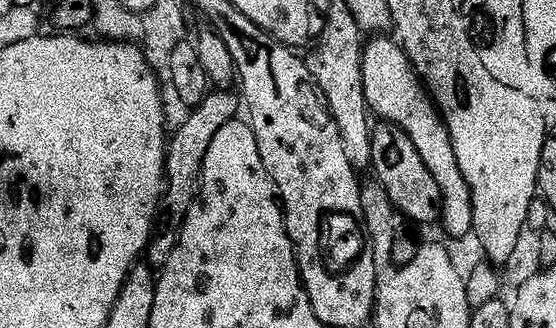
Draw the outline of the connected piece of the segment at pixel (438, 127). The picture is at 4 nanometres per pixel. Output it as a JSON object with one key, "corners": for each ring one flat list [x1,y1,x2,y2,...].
{"corners":[[373,37,363,47,361,72,369,111,375,117,377,114,385,123,398,126,402,132,406,132,406,136,410,136,414,148,418,148,418,156,422,156,422,164,430,168,430,176,434,176,438,184,442,203,442,227,450,237,464,238,473,233,472,193,470,184,466,184,466,176,462,176,462,168,458,168,458,156,454,156,454,144,450,140,448,125,441,118,432,95,416,74,403,46,399,41,389,38]]}

